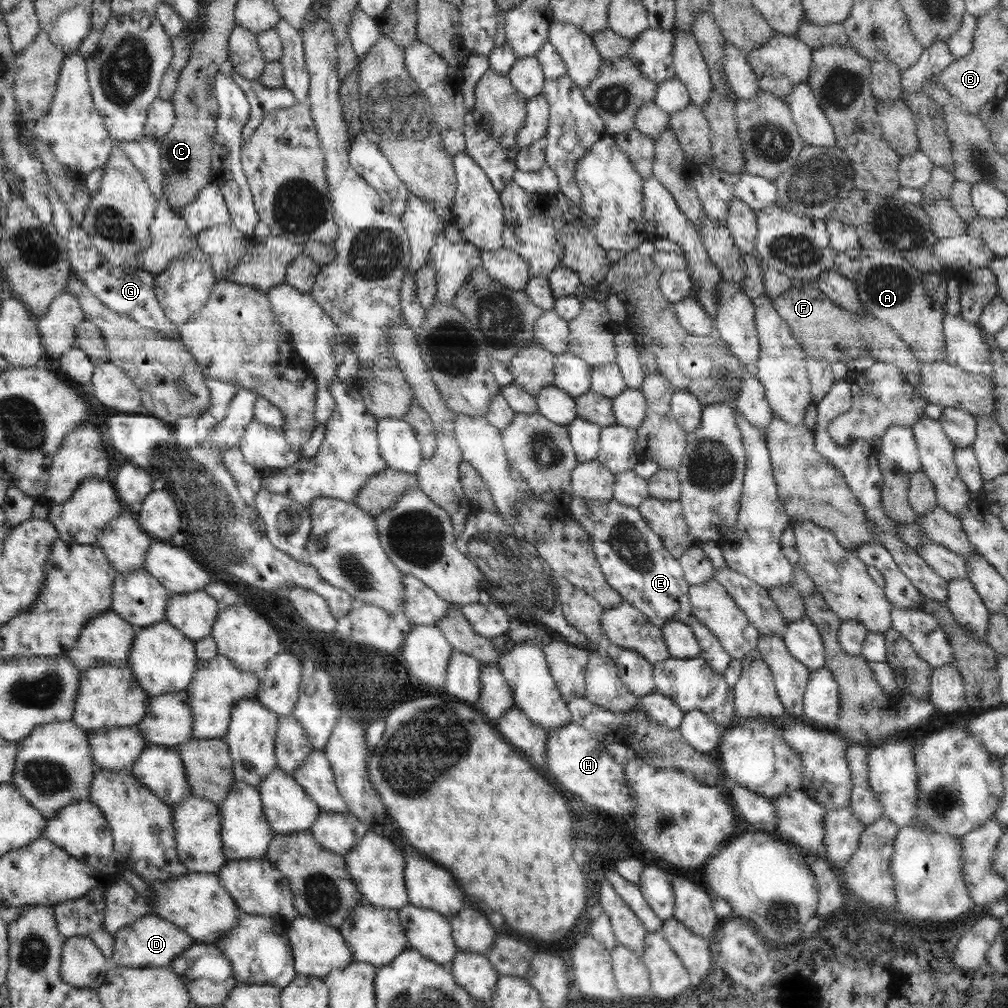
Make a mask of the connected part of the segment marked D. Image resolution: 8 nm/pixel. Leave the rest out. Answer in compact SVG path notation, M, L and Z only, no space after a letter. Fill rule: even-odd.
M156 914L139 918L134 925L126 925L114 934L111 965L118 967L167 967L185 948L192 946L193 940L180 927L164 920Z

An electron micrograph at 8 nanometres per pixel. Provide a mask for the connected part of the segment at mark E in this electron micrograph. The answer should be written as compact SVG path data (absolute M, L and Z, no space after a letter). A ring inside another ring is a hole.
M577 496L569 501L568 510L572 512L572 516L589 534L593 551L603 572L603 577L624 598L624 601L646 615L649 621L657 627L661 628L662 625L670 621L687 624L692 629L700 645L699 657L708 662L716 672L723 674L733 658L724 650L718 638L696 618L688 596L689 584L684 578L680 561L668 552L660 536L649 527L640 511L637 508L622 504L614 498L610 500L586 500L584 498L580 499Z

